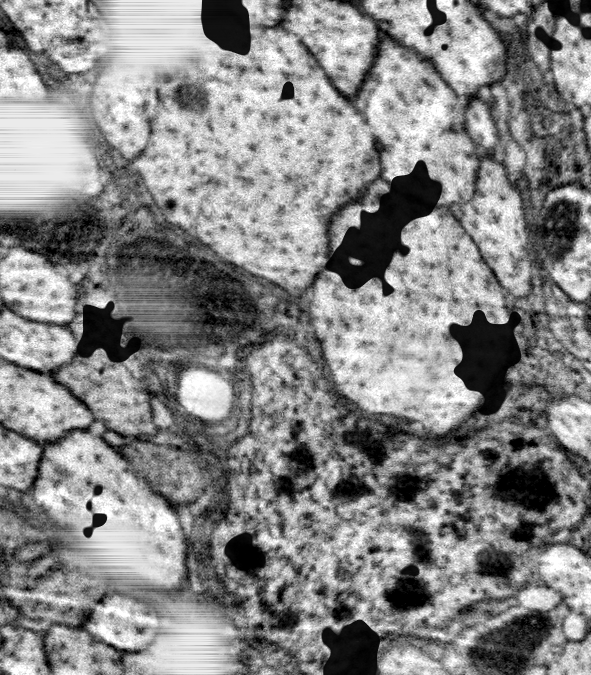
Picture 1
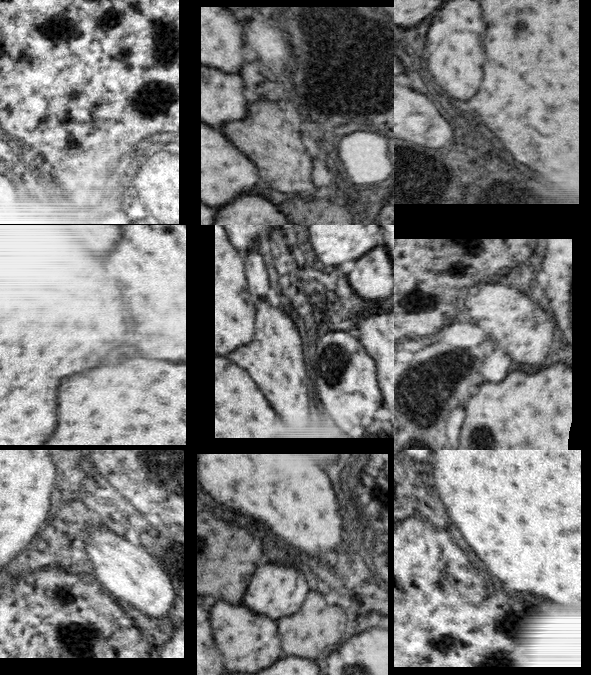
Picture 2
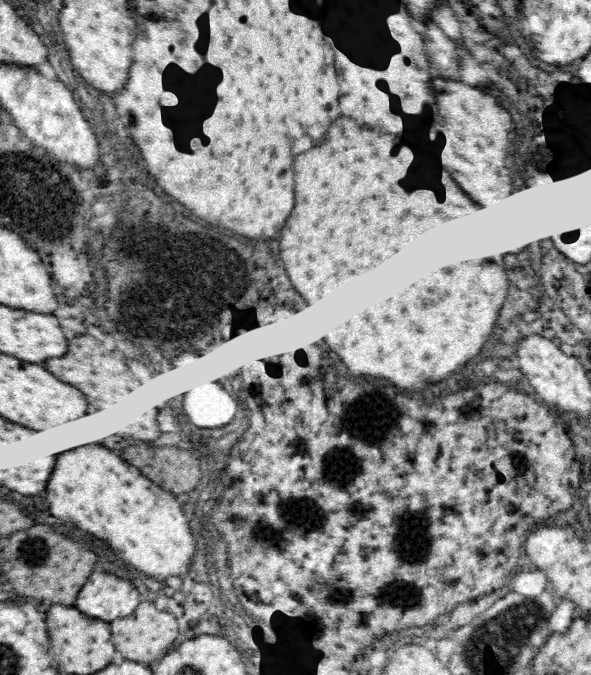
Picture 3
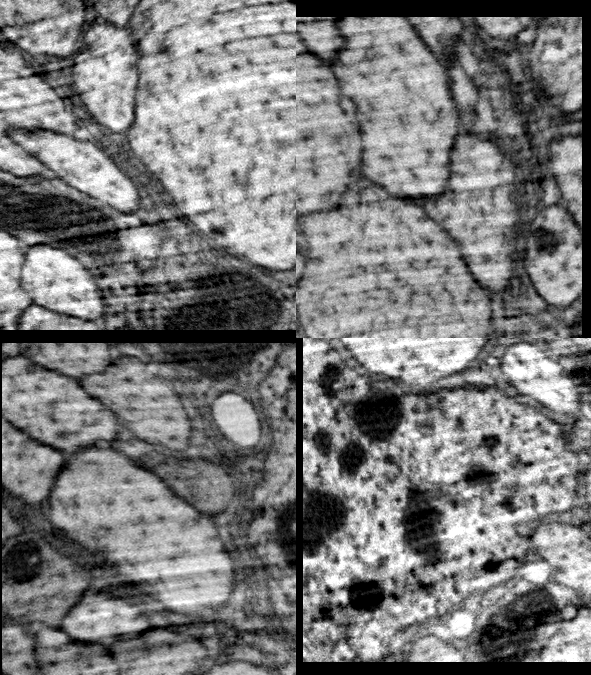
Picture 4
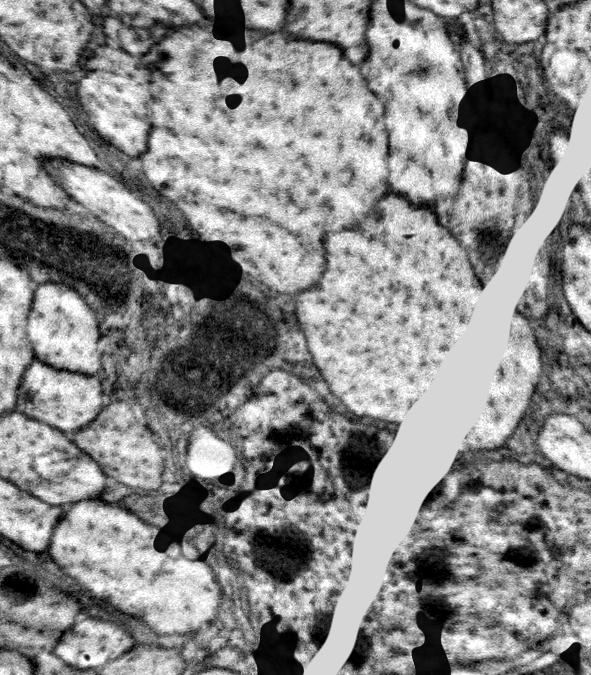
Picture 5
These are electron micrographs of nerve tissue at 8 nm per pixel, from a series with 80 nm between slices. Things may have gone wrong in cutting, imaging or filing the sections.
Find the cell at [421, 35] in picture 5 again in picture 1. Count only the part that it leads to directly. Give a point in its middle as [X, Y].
[424, 150]

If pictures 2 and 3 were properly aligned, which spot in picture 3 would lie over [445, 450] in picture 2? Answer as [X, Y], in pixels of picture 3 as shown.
[292, 230]

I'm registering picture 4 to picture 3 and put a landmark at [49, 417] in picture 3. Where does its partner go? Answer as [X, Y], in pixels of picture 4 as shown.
[65, 429]

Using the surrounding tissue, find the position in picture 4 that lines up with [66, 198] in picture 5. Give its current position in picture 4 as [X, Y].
[58, 175]

